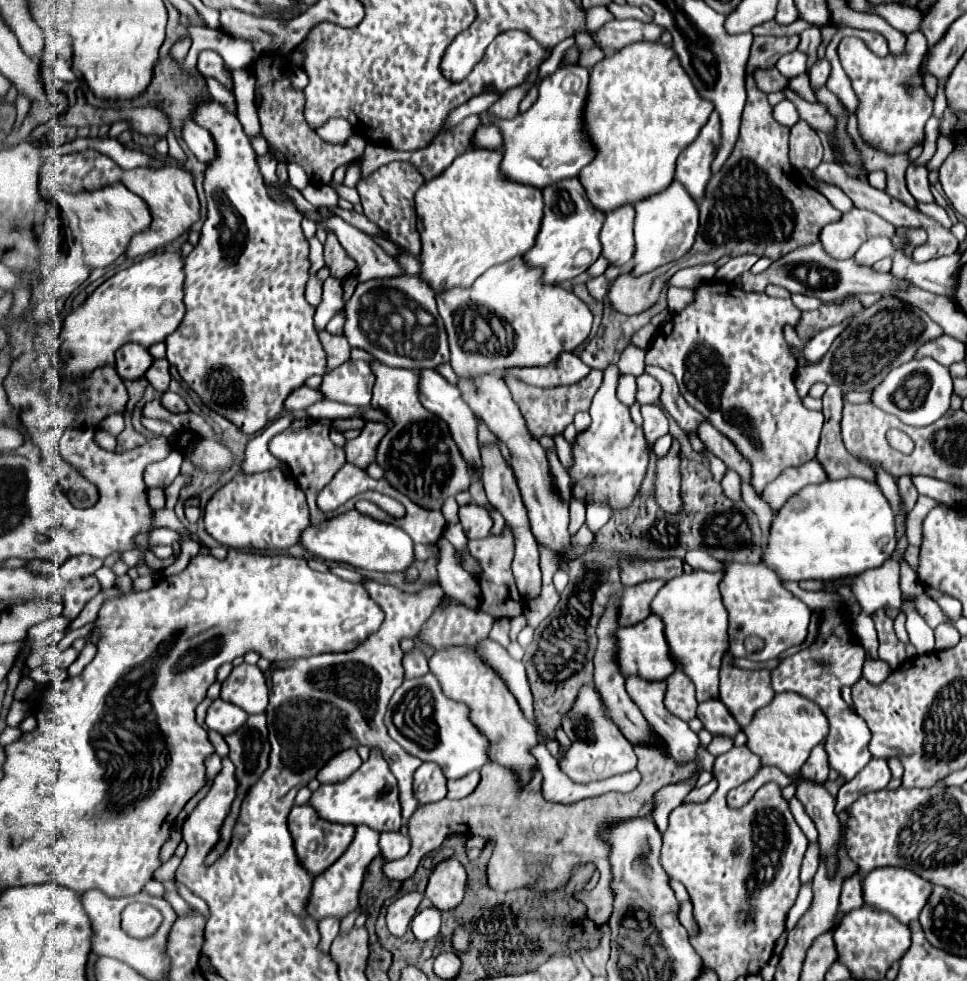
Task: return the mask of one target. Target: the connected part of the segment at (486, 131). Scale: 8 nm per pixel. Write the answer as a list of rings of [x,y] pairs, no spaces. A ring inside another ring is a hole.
[[[481,126],[481,128],[477,128],[473,142],[475,142],[475,148],[499,150],[499,148],[501,148],[499,128],[495,128],[495,126]]]

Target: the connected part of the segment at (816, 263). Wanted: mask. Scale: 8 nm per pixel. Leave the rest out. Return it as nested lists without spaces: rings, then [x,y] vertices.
[[[819,242],[789,252],[781,260],[773,262],[761,274],[743,272],[741,276],[735,278],[735,282],[739,288],[753,290],[753,292],[763,292],[767,284],[779,284],[779,286],[787,288],[789,292],[817,296],[823,302],[835,300],[835,298],[841,298],[847,294],[861,294],[861,292],[879,292],[879,294],[895,296],[895,294],[905,292],[907,288],[913,286],[913,284],[909,284],[909,280],[897,280],[897,276],[893,276],[891,272],[877,272],[871,266],[855,264],[855,260],[835,260],[831,256],[825,256],[825,250],[821,248]]]

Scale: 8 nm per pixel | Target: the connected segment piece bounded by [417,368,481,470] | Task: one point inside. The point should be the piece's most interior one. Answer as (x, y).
(443, 399)

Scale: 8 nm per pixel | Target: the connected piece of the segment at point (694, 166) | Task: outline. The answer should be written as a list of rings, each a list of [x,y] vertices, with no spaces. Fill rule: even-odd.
[[[713,112],[707,124],[701,128],[697,140],[689,144],[681,156],[677,158],[675,180],[691,192],[695,202],[701,202],[705,196],[705,188],[711,178],[711,162],[715,158],[719,146],[719,116]]]

